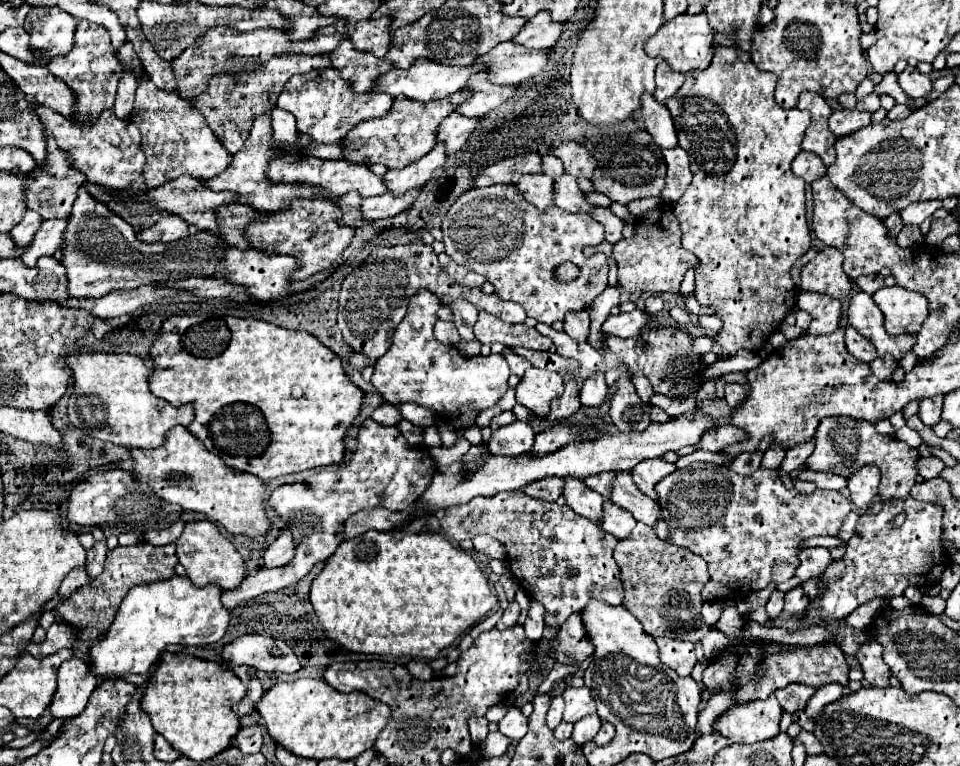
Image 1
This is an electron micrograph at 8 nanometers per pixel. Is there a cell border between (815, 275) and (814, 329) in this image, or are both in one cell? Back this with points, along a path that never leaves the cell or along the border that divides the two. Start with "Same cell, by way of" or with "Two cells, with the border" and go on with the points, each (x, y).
Two cells, with the border (799, 290), (814, 292), (817, 294), (826, 294), (830, 297), (833, 297), (834, 299), (840, 300)

